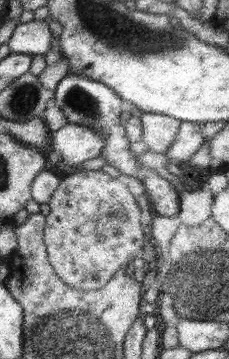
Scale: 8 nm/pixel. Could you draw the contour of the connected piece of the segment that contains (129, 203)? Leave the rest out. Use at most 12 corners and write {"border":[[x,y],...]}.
{"border":[[100,170],[66,175],[42,234],[57,277],[101,288],[141,250],[133,196]]}

